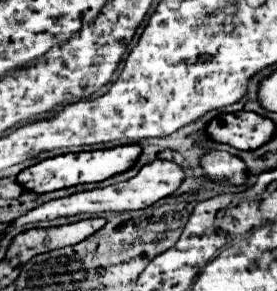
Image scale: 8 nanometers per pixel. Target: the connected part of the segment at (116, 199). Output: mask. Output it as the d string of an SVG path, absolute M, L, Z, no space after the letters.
M156 159L152 163L146 163L138 175L134 175L128 181L110 185L110 187L102 187L102 189L92 189L92 191L80 191L62 199L54 199L52 201L52 219L56 217L72 217L72 215L82 215L82 213L100 213L100 211L128 211L128 209L144 209L154 205L158 199L172 195L178 185L182 183L184 173L182 169L172 163L172 161L164 161L164 159Z

